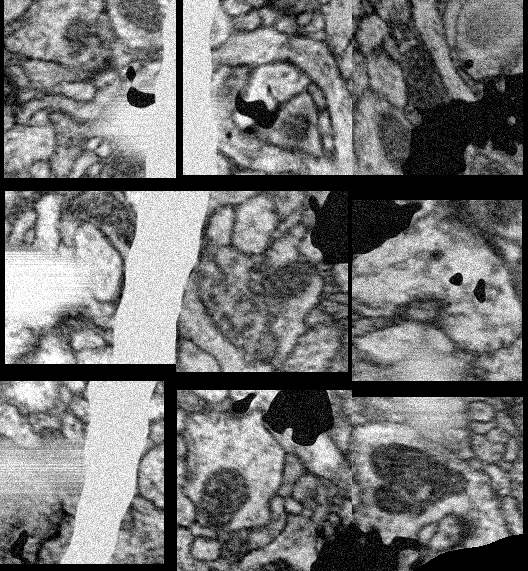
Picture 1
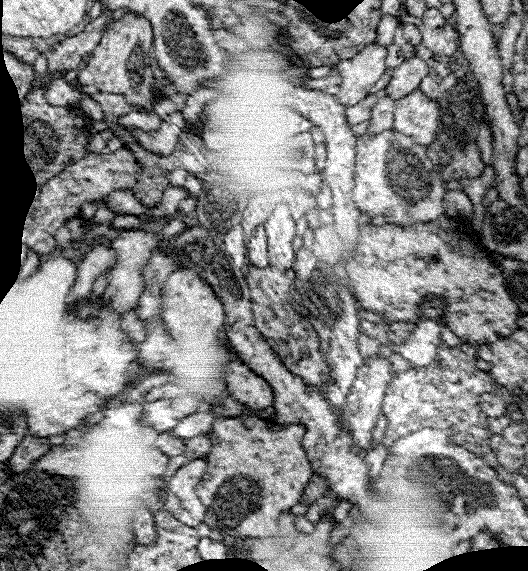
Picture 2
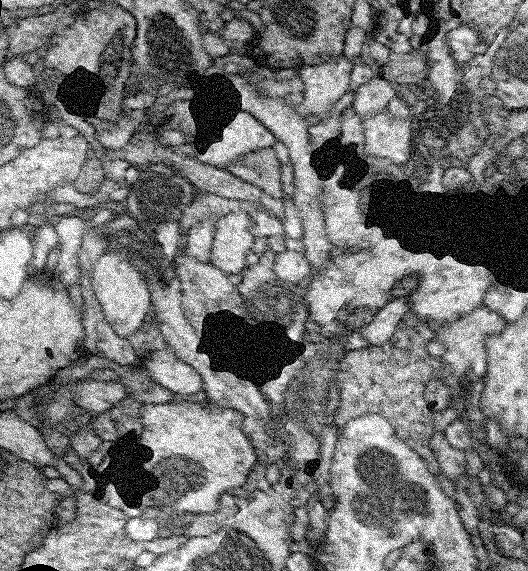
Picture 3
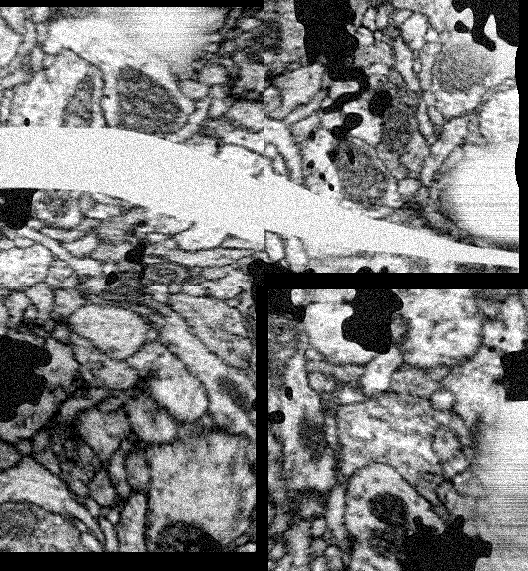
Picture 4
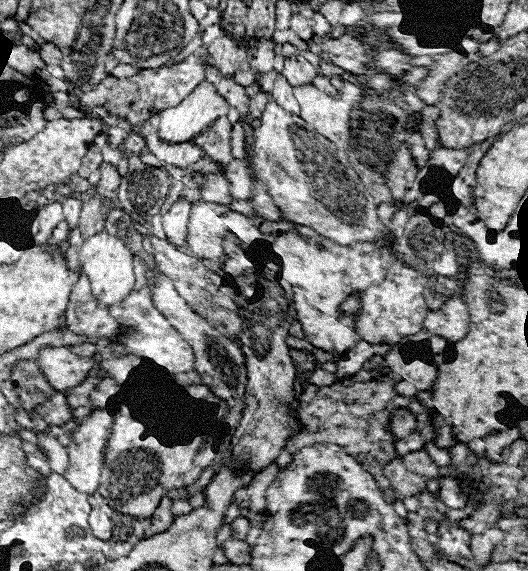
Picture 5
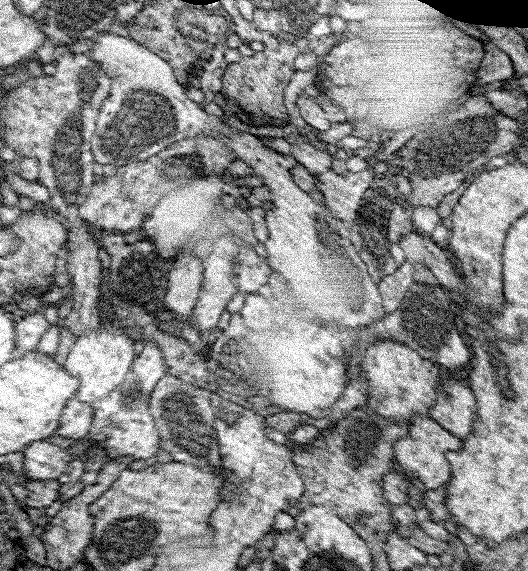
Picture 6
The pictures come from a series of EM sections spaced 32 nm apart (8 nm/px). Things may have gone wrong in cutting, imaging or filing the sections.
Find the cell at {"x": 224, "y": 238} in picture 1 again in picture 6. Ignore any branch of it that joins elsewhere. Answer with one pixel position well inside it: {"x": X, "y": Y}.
{"x": 184, "y": 284}

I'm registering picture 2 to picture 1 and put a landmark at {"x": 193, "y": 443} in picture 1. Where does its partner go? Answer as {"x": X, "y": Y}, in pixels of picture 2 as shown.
{"x": 218, "y": 447}

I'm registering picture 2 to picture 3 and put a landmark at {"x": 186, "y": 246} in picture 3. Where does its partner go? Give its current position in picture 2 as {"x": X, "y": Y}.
{"x": 250, "y": 252}

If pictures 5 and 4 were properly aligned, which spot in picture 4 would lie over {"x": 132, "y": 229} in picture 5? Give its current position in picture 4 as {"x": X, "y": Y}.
{"x": 134, "y": 293}

